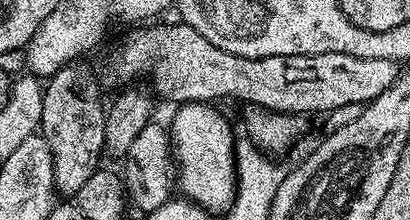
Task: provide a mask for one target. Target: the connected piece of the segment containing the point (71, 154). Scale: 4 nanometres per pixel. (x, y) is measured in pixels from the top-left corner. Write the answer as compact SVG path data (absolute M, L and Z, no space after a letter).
M84 61L67 63L58 73L47 76L44 83L44 96L42 97L42 117L40 118L40 131L45 141L50 145L52 164L54 165L54 181L56 190L61 196L74 197L86 180L101 170L102 156L104 155L104 117L106 114L105 100L100 100L100 83L96 75L84 64Z

